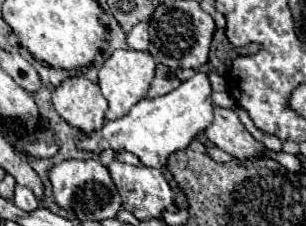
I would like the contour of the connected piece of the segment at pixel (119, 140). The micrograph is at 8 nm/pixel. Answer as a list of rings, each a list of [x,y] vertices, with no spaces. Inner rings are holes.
[[[197,73],[193,79],[181,83],[177,89],[163,97],[155,99],[141,99],[129,111],[129,115],[105,121],[105,125],[91,135],[83,135],[77,141],[79,151],[89,153],[105,153],[105,151],[131,151],[139,157],[139,161],[147,167],[163,167],[167,163],[169,153],[185,149],[191,139],[205,131],[207,125],[213,121],[213,101],[211,101],[211,85],[205,73]]]

